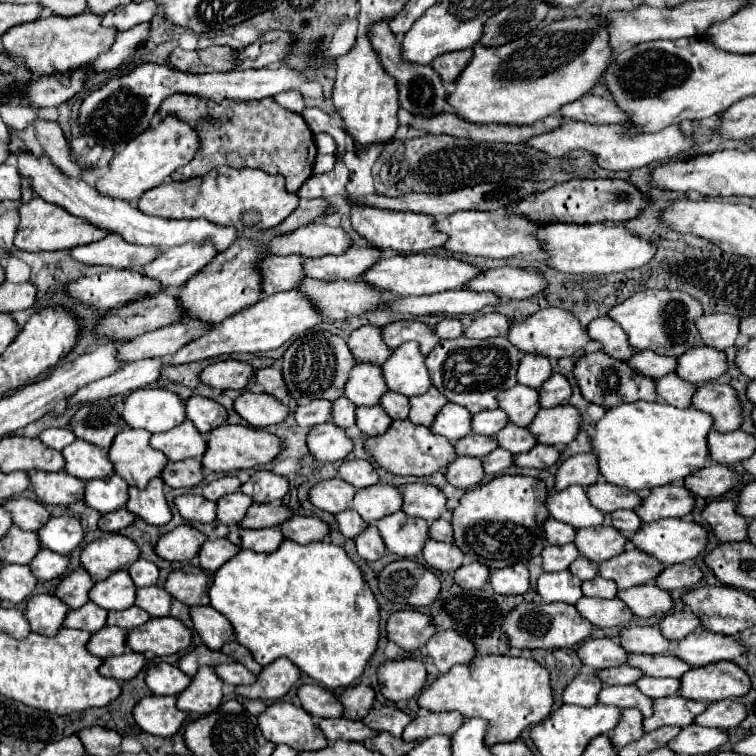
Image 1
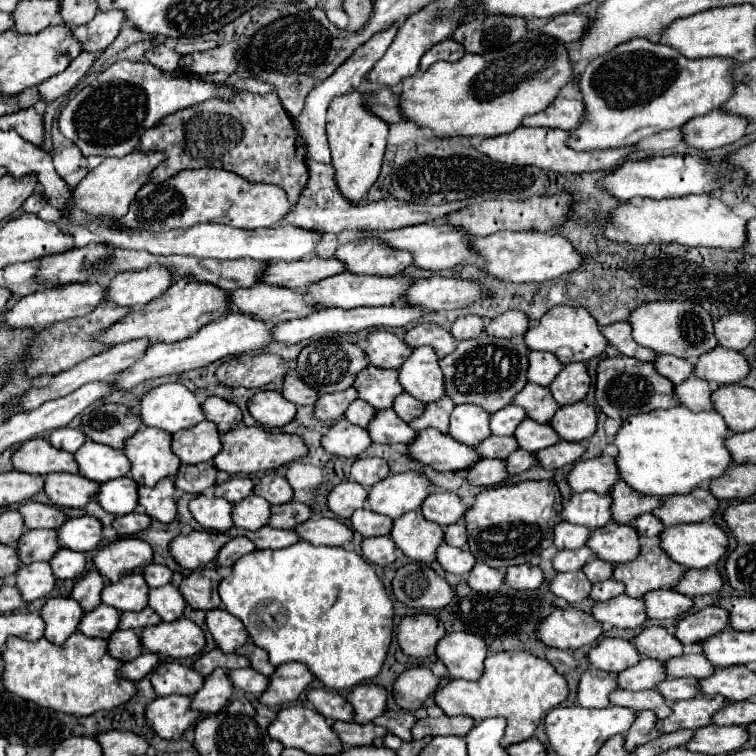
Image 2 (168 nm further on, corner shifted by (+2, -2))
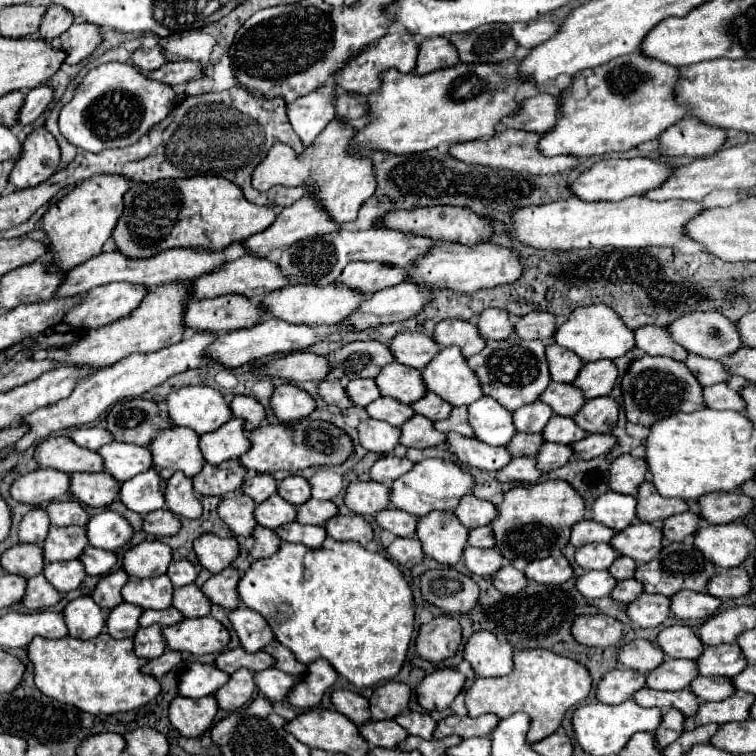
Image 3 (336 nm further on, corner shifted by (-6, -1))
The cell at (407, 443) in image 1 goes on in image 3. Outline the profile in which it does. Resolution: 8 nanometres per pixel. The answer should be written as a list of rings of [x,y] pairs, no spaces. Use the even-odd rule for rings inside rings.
[[[448,435],[448,445],[462,465],[482,471],[498,471],[512,461],[512,455],[506,447],[490,447],[476,437],[468,439],[460,435]]]

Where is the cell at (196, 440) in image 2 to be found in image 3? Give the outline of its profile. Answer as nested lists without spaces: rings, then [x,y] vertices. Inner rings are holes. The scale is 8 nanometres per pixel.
[[[230,419],[222,429],[200,435],[200,449],[208,463],[222,463],[226,459],[238,459],[250,449],[248,433],[244,431],[244,419]]]

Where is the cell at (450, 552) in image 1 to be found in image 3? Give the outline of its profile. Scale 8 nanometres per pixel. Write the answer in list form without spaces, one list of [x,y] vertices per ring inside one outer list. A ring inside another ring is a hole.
[[[466,547],[464,551],[464,565],[472,575],[496,575],[502,561],[504,557],[496,549]]]

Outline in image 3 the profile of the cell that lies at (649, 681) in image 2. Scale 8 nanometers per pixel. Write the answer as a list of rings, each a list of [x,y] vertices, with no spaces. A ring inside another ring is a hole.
[[[666,659],[658,671],[650,671],[646,685],[652,689],[688,689],[698,677],[698,663],[690,659]]]

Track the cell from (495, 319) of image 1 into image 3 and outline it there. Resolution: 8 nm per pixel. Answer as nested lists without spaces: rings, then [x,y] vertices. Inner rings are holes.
[[[532,311],[516,319],[516,335],[522,339],[552,339],[558,329],[558,319],[546,311]]]

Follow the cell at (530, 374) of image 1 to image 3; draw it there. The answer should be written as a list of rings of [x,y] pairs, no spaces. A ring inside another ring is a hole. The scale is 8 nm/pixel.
[[[556,343],[546,347],[546,357],[550,363],[550,375],[556,383],[572,383],[580,369],[584,367],[584,361],[570,349],[564,349]]]

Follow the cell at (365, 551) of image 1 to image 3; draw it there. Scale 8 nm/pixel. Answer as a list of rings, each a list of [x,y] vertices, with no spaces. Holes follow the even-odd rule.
[[[396,537],[392,545],[386,549],[388,557],[394,563],[422,563],[424,561],[424,551],[422,543],[416,537]]]

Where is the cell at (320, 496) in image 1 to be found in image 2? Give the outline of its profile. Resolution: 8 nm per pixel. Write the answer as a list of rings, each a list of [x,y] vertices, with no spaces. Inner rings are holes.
[[[340,482],[334,486],[326,498],[326,506],[340,518],[350,518],[354,510],[362,508],[366,504],[366,488],[362,488],[356,482]]]

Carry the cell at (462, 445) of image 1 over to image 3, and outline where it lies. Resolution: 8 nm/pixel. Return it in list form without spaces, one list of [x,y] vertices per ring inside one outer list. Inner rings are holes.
[[[516,433],[514,439],[508,443],[508,451],[514,455],[514,457],[520,457],[520,455],[530,455],[534,457],[538,453],[538,449],[542,447],[544,439],[542,439],[542,433]]]

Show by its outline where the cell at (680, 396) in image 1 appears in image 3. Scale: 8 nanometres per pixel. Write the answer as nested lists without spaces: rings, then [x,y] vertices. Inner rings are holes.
[[[718,383],[714,387],[704,387],[704,401],[712,409],[734,409],[734,411],[744,411],[746,401],[742,395],[734,389],[730,389],[726,383]]]

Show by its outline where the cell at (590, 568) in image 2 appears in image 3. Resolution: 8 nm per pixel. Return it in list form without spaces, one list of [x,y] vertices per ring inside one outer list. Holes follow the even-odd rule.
[[[618,557],[608,571],[610,571],[618,581],[632,579],[632,577],[634,577],[634,571],[636,571],[636,561],[630,559],[630,557]]]

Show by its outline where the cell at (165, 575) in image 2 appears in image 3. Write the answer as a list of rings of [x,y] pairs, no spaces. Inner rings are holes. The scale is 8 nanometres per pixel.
[[[180,559],[180,561],[174,561],[174,563],[170,565],[168,575],[170,575],[174,587],[182,587],[182,585],[194,583],[194,579],[198,577],[198,571],[196,571],[196,567],[194,567],[190,561]]]

